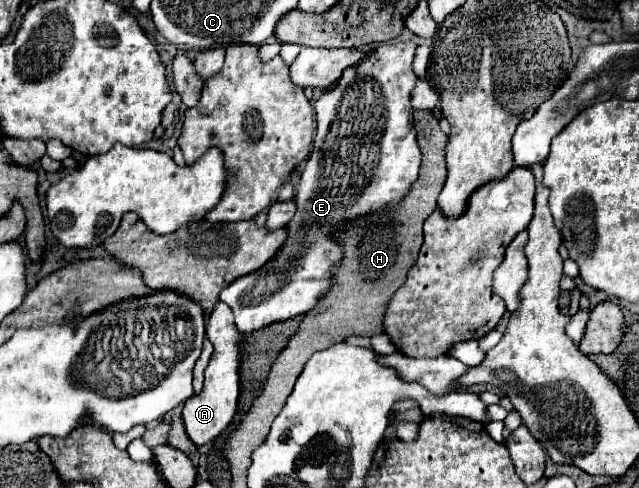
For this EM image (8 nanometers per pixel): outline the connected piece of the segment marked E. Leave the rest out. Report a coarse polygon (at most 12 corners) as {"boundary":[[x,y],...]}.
{"boundary":[[414,42],[314,102],[286,244],[220,294],[240,334],[312,310],[330,234],[420,168]]}

